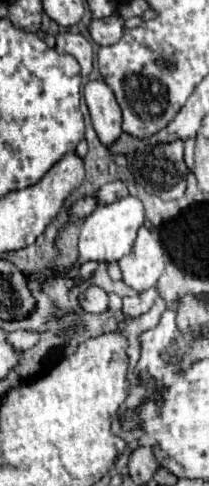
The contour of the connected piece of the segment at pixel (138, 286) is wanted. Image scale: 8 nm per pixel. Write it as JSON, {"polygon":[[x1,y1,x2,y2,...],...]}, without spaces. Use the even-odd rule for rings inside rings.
{"polygon":[[141,227,133,245,133,251,119,261,123,281,135,291,147,291,157,283,165,269,161,243,153,239,151,231]]}

